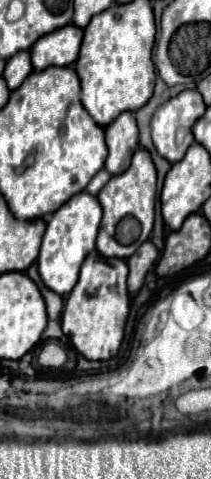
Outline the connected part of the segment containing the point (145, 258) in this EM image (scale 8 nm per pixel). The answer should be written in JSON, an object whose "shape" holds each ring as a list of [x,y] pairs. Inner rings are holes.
{"shape":[[[146,241],[138,247],[138,253],[134,253],[134,257],[130,257],[126,261],[130,267],[130,275],[128,275],[128,293],[130,295],[138,293],[148,269],[156,263],[156,259],[158,259],[158,249],[154,247],[152,241]]]}

